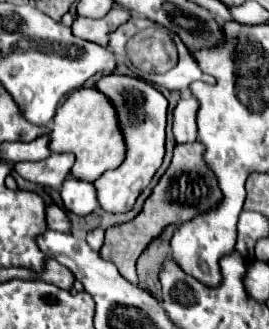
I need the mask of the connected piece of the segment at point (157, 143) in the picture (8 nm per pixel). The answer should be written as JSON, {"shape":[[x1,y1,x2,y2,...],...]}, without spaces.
{"shape":[[107,74,97,84,97,90,101,90,105,96,109,96,109,102,113,104,119,120,121,134,125,134,125,146,127,154,123,164,103,174,99,180,95,180,97,200,101,210,111,214,123,214,129,212,141,194,141,190,151,182,153,174,163,162,165,154,165,124,167,124,167,100,165,96,153,88,149,82,133,78,133,76,121,76,121,74]]}

